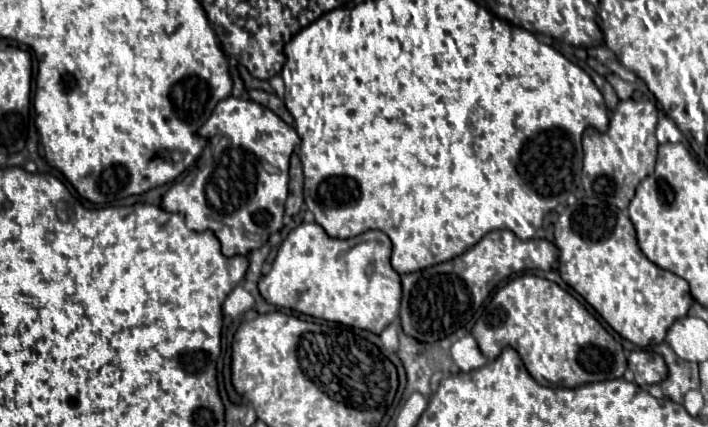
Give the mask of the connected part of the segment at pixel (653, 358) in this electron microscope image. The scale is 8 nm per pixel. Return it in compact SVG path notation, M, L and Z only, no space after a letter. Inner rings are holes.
M634 350L628 356L628 368L634 372L634 380L640 386L660 384L668 378L668 366L664 358L652 350Z

